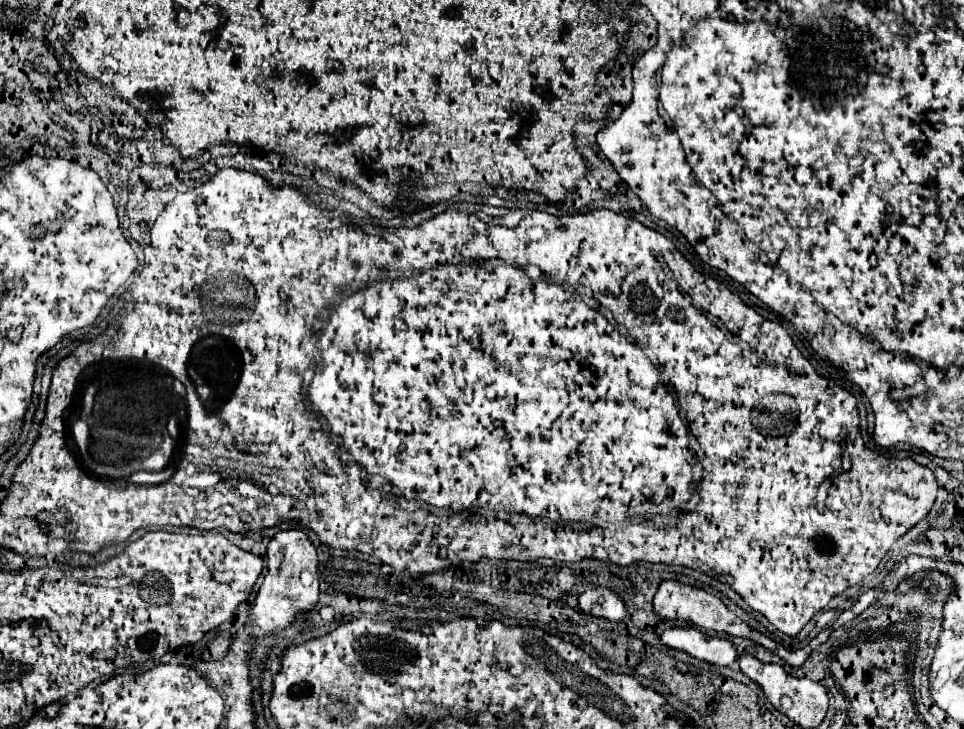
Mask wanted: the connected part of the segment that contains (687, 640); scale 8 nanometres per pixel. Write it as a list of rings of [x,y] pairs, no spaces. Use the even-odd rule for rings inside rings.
[[[671,627],[661,635],[663,645],[687,651],[689,655],[715,663],[715,665],[731,665],[737,661],[737,649],[729,639],[711,637],[697,627]]]

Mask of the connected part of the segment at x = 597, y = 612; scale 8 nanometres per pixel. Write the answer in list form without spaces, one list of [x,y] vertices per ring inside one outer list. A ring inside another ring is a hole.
[[[589,587],[579,595],[579,607],[581,611],[587,611],[595,617],[605,617],[613,623],[623,621],[627,615],[625,601],[609,587]]]

